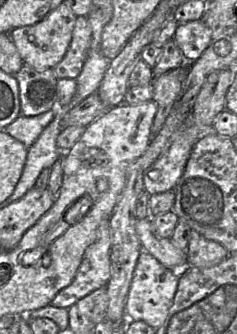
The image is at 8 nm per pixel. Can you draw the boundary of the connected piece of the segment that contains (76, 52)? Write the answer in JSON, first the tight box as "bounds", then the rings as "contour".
{"bounds":[53,16,92,79],"contour":[[[77,16],[72,39],[63,59],[53,68],[57,77],[76,79],[90,51],[92,29],[87,16]]]}

